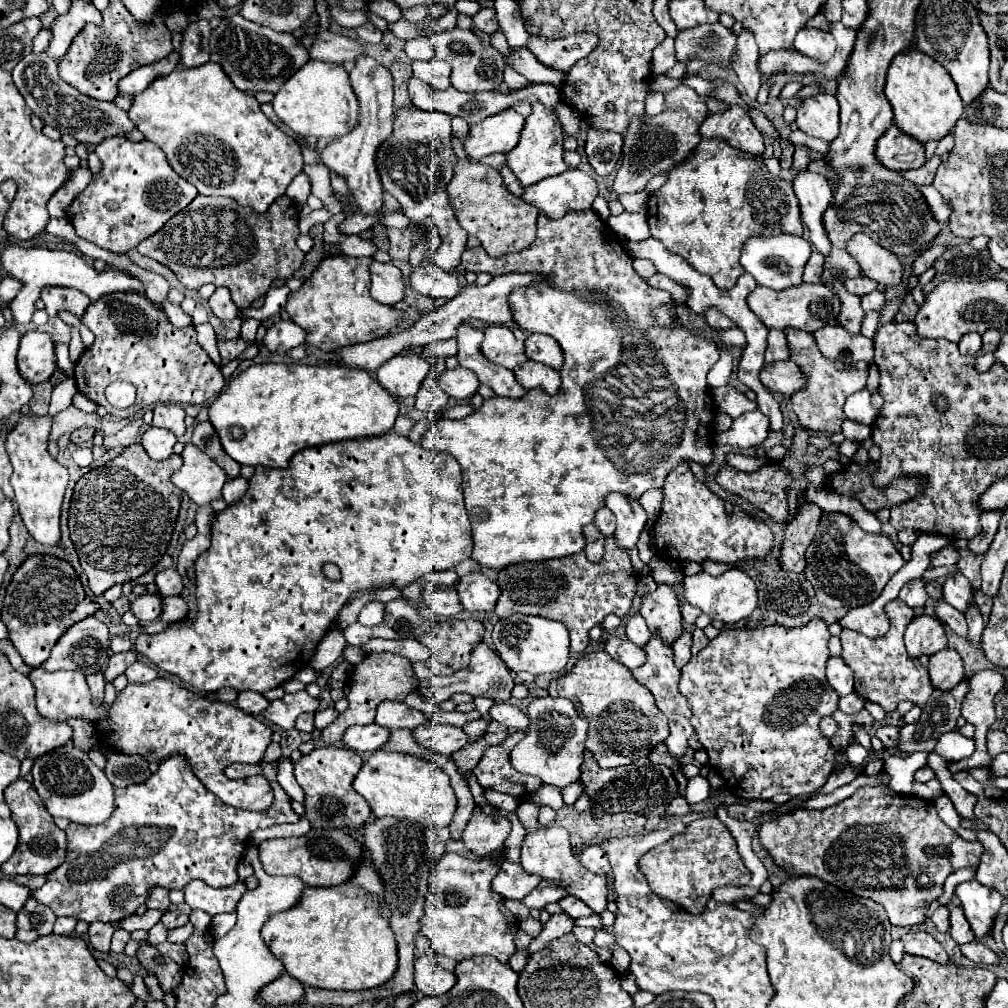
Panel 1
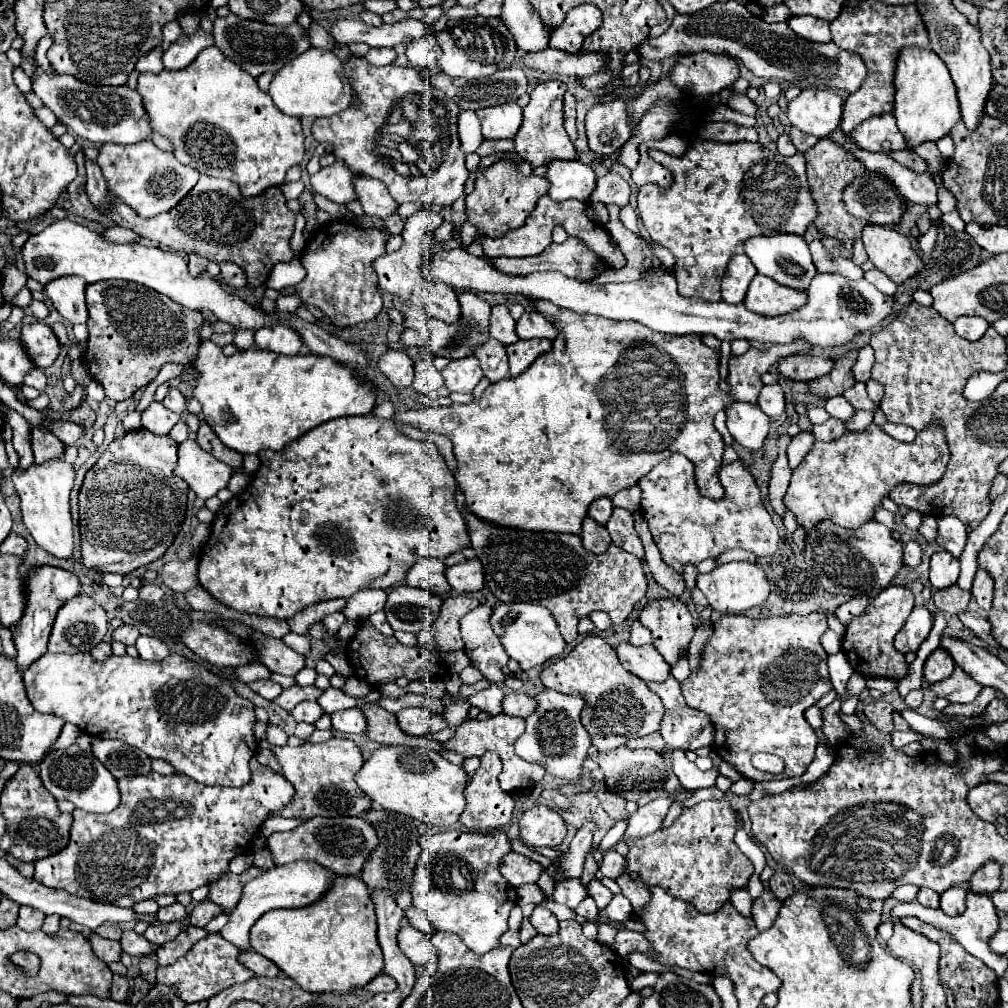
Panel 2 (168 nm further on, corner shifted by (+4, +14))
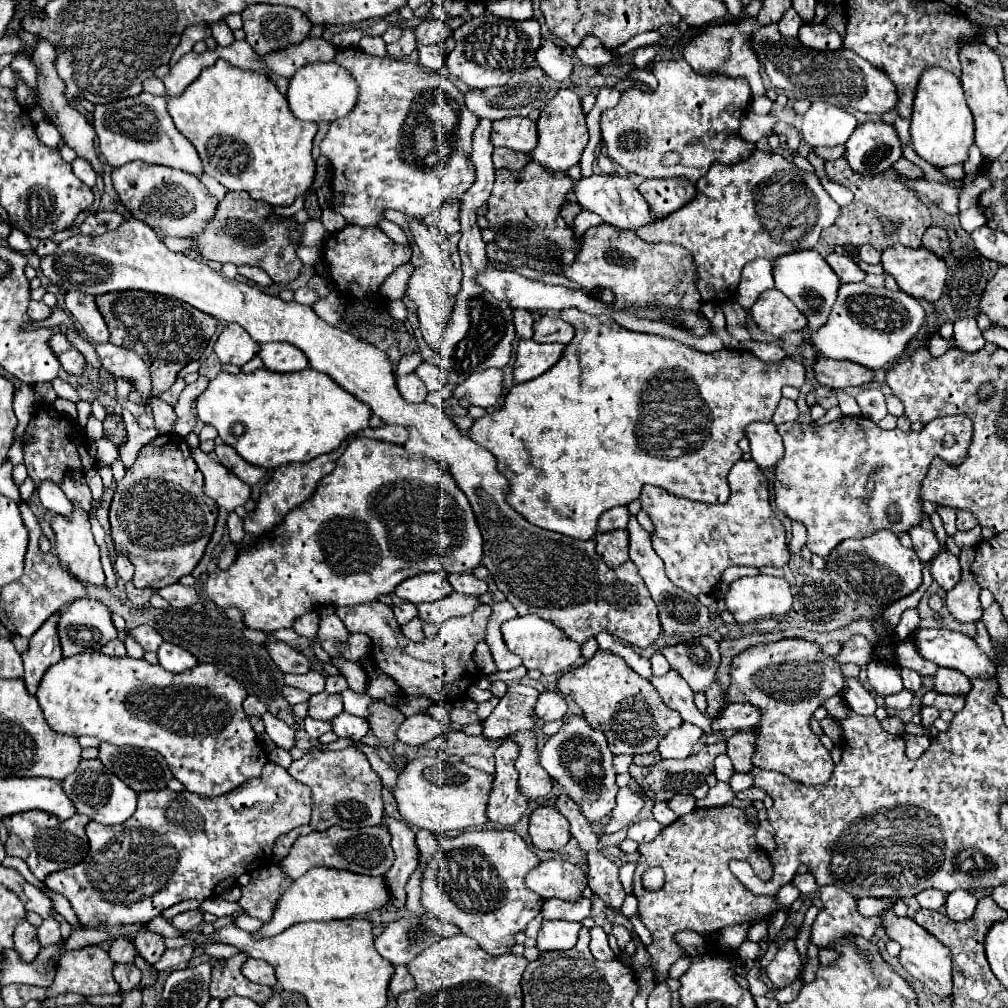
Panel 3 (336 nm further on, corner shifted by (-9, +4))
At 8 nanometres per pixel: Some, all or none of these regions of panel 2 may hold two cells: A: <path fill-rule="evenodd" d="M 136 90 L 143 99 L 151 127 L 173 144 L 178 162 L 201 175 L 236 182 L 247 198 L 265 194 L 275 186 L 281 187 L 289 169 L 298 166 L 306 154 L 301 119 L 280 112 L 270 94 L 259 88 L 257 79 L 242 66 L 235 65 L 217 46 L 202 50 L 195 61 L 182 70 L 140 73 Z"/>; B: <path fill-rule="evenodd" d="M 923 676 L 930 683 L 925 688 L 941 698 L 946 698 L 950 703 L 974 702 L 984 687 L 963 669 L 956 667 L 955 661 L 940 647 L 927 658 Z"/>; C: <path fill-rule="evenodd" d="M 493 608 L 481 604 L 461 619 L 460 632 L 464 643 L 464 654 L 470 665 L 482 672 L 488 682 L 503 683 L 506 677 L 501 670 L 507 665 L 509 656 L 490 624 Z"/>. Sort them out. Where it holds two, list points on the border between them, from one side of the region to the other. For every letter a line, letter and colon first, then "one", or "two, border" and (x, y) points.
A: one
B: two, border (956, 667), (946, 678), (930, 684)
C: one

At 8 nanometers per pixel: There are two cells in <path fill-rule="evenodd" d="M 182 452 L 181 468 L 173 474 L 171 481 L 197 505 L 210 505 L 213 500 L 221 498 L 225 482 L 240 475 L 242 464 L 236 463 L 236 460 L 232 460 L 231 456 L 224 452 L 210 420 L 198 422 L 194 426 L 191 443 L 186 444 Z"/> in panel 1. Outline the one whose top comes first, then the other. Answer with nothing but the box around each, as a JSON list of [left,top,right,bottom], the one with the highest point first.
[[191,420,242,479],[171,443,228,505]]

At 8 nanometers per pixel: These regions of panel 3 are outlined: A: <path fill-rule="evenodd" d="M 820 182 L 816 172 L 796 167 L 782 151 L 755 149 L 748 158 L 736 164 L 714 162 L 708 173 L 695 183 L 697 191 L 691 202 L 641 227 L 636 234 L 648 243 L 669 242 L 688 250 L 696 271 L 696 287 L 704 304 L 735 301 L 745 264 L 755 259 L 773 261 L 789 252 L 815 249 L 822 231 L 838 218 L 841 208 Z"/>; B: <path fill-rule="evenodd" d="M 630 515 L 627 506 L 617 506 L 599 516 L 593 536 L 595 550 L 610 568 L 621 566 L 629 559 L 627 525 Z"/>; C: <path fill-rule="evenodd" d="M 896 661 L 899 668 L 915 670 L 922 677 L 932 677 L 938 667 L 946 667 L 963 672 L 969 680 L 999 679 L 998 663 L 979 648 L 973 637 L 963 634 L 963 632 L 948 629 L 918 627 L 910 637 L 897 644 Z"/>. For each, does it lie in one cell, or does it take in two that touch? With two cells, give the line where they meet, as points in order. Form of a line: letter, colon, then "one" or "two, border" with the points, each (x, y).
A: one
B: two, border (626, 529), (620, 528), (596, 532)
C: two, border (912, 636), (918, 651), (939, 666)

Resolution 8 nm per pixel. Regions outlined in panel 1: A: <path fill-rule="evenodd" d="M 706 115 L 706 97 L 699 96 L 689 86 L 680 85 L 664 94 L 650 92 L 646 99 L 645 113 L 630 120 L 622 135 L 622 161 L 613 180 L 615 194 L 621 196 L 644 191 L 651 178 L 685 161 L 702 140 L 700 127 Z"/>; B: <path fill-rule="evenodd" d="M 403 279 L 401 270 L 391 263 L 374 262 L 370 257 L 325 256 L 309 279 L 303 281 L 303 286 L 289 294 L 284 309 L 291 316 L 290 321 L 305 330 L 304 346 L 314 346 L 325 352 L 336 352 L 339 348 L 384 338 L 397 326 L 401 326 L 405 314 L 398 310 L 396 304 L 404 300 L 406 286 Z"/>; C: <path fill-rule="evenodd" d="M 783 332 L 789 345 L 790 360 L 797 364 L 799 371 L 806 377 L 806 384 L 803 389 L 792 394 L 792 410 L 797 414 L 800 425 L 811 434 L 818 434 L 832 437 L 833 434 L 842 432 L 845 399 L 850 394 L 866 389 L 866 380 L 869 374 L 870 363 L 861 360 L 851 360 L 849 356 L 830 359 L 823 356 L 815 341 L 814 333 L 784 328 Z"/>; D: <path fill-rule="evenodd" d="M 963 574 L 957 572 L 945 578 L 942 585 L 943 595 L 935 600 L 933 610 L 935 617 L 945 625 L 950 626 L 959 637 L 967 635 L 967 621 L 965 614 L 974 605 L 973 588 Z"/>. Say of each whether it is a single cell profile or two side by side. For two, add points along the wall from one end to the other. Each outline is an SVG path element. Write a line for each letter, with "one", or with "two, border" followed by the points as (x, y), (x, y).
A: two, border (664, 94), (664, 107), (653, 115), (645, 113)
B: two, border (372, 261), (367, 268), (369, 274), (369, 294), (376, 301), (395, 305)
C: one
D: two, border (942, 596), (953, 607), (964, 615)

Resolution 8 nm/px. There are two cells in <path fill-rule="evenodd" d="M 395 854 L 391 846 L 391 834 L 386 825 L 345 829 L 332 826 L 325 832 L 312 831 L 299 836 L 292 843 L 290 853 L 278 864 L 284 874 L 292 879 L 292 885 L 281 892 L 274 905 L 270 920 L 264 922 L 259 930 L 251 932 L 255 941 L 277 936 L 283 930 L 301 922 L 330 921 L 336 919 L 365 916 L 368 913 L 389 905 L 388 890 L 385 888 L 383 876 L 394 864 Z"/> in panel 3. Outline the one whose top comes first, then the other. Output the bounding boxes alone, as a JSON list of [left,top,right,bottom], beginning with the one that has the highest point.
[[278,825,395,880],[251,867,389,941]]

